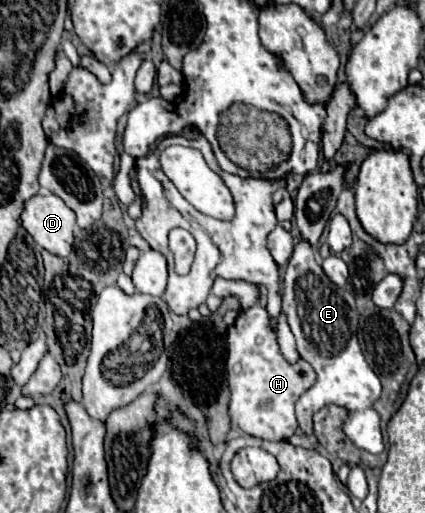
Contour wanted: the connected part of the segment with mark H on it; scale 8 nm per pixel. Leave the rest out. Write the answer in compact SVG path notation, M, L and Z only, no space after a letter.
M261 304L243 310L237 320L229 326L229 356L227 356L227 374L229 374L229 388L231 388L231 406L229 416L235 426L239 426L245 434L263 440L287 440L297 432L297 418L295 418L295 402L299 396L315 382L313 368L299 360L295 366L287 364L287 360L279 352L277 336L269 328L269 314Z

